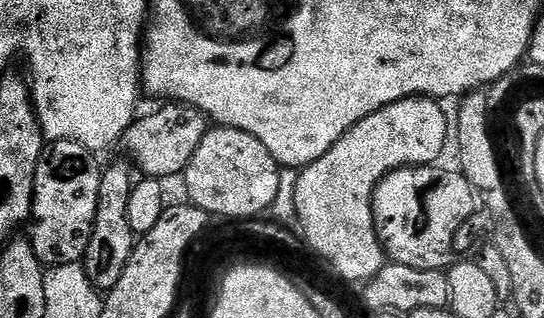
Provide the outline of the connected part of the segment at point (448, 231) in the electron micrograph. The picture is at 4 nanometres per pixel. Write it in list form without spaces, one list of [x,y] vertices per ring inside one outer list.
[[[432,164],[429,166],[406,166],[400,170],[389,172],[381,180],[381,184],[375,189],[373,196],[373,220],[375,221],[375,231],[379,237],[379,243],[383,245],[383,253],[388,259],[397,264],[405,264],[409,268],[425,268],[426,270],[446,271],[452,265],[453,257],[451,253],[455,250],[455,237],[459,234],[459,229],[471,218],[471,213],[475,210],[475,200],[477,204],[477,193],[470,186],[468,180],[458,169],[442,170],[442,165]]]

